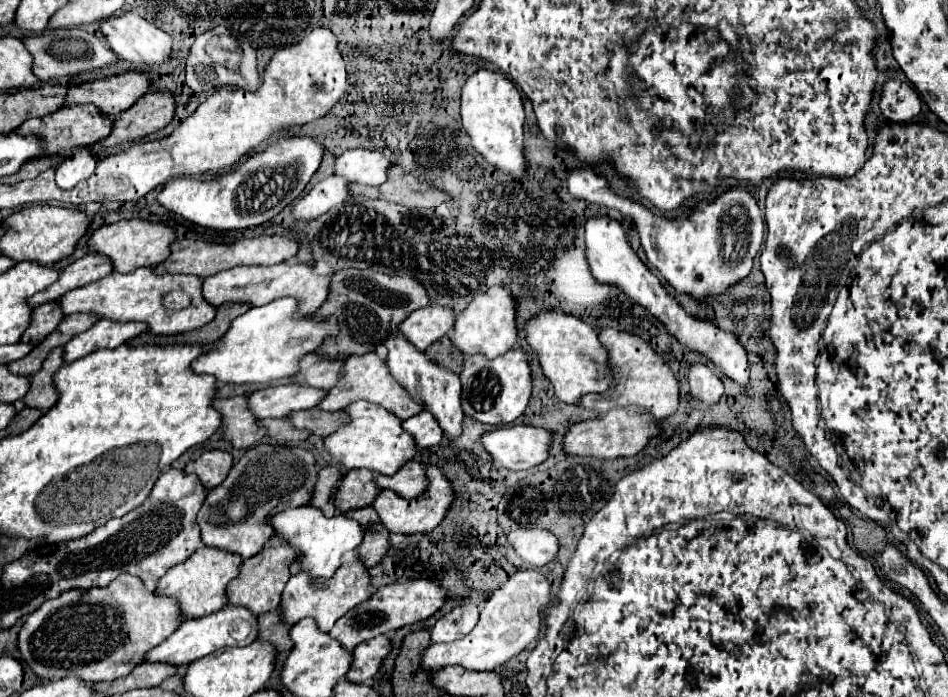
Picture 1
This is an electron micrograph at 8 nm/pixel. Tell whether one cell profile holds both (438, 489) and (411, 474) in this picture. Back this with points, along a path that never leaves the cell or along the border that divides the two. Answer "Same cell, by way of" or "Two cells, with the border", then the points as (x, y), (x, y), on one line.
Two cells, with the border (382, 490), (392, 490), (401, 498), (418, 498), (421, 494), (424, 494), (428, 486), (424, 466)

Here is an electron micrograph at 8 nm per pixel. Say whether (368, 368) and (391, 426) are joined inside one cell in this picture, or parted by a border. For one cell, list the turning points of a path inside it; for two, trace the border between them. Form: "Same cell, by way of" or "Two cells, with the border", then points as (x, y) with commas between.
Two cells, with the border (344, 410), (349, 404), (364, 400), (383, 406), (385, 410), (388, 410), (402, 421)

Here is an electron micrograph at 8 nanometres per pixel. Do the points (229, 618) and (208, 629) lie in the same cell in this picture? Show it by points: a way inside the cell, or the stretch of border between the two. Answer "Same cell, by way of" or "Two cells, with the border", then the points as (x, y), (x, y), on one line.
Same cell, by way of (217, 633)

